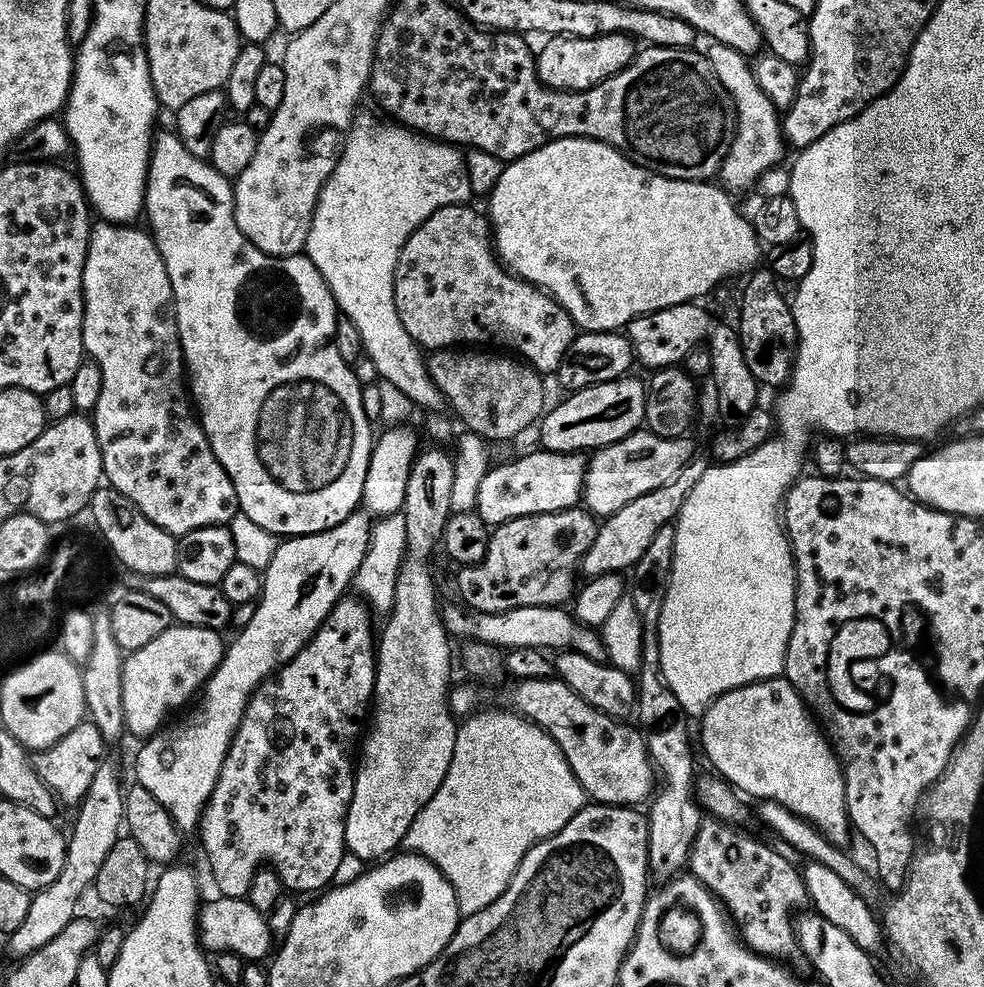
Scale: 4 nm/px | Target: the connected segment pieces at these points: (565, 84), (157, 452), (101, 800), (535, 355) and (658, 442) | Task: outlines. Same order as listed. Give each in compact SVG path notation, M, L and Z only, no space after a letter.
M622 32L606 34L598 38L549 36L543 42L545 44L541 46L540 52L538 48L535 53L536 77L547 88L565 92L581 92L610 78L615 72L621 72L638 51L633 37Z
M96 222L92 224L92 233L88 239L86 250L86 264L82 270L82 294L84 295L84 321L82 322L82 338L84 351L100 368L102 374L102 394L98 394L98 402L94 409L94 423L98 446L102 450L102 466L104 480L113 488L117 488L121 496L130 501L150 522L162 526L170 535L177 538L185 536L190 530L198 530L206 526L228 526L232 519L240 512L238 494L234 494L234 482L226 474L222 462L214 454L210 442L206 438L204 428L200 424L197 413L190 403L190 392L186 387L186 369L184 358L180 350L180 335L176 329L176 310L172 302L172 283L166 274L166 266L162 262L162 254L158 250L156 241L143 227L111 222Z
M111 758L101 760L98 770L94 770L90 790L86 790L75 809L76 821L72 824L72 833L69 831L66 836L68 845L62 874L58 874L50 886L32 892L30 911L26 913L22 926L7 933L8 952L13 956L13 961L19 962L34 954L34 950L42 950L50 938L55 938L61 930L66 930L66 926L70 926L70 922L76 919L81 911L80 899L83 898L84 891L87 888L89 891L95 885L98 870L102 870L102 862L106 862L106 854L110 854L114 842L122 835L125 791L126 784L125 781L120 781L119 766Z
M462 203L434 210L418 230L409 234L402 254L398 254L398 266L394 270L394 306L402 326L406 326L406 334L424 350L493 344L493 349L515 354L538 373L555 374L570 342L578 335L575 322L543 288L513 276L500 263L494 251L489 221L468 207L472 206Z
M637 430L618 442L597 448L586 460L583 507L597 518L613 516L626 506L626 502L634 502L634 498L642 498L642 494L666 486L666 482L673 480L693 455L694 449L688 438L662 438L647 430Z

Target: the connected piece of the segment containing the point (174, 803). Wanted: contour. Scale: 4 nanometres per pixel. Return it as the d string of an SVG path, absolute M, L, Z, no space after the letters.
M357 510L333 528L311 532L309 536L281 539L268 567L262 572L262 591L254 610L254 618L250 618L250 622L246 622L246 626L235 633L232 644L230 640L225 647L220 664L203 685L202 695L199 697L200 705L189 714L188 720L174 725L173 728L164 726L141 743L144 745L136 756L135 779L146 786L146 790L150 790L154 798L158 798L160 805L172 816L177 828L199 829L204 804L218 782L222 762L244 716L248 700L265 680L279 672L284 664L290 663L298 650L305 648L309 638L331 614L332 607L347 593L344 591L347 588L349 591L356 579L358 566L362 566L362 558L366 558L366 546L370 542L373 523L373 517L368 517L364 510Z

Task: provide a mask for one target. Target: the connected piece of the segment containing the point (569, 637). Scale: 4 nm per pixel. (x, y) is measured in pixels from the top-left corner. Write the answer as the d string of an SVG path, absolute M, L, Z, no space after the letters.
M459 603L456 604L448 604L445 608L443 605L440 612L440 621L443 622L449 637L461 636L461 641L487 644L496 650L552 648L551 650L586 654L586 658L595 660L608 660L603 635L597 629L581 624L567 607L551 604L550 606L518 606L514 610L501 612L473 612Z

